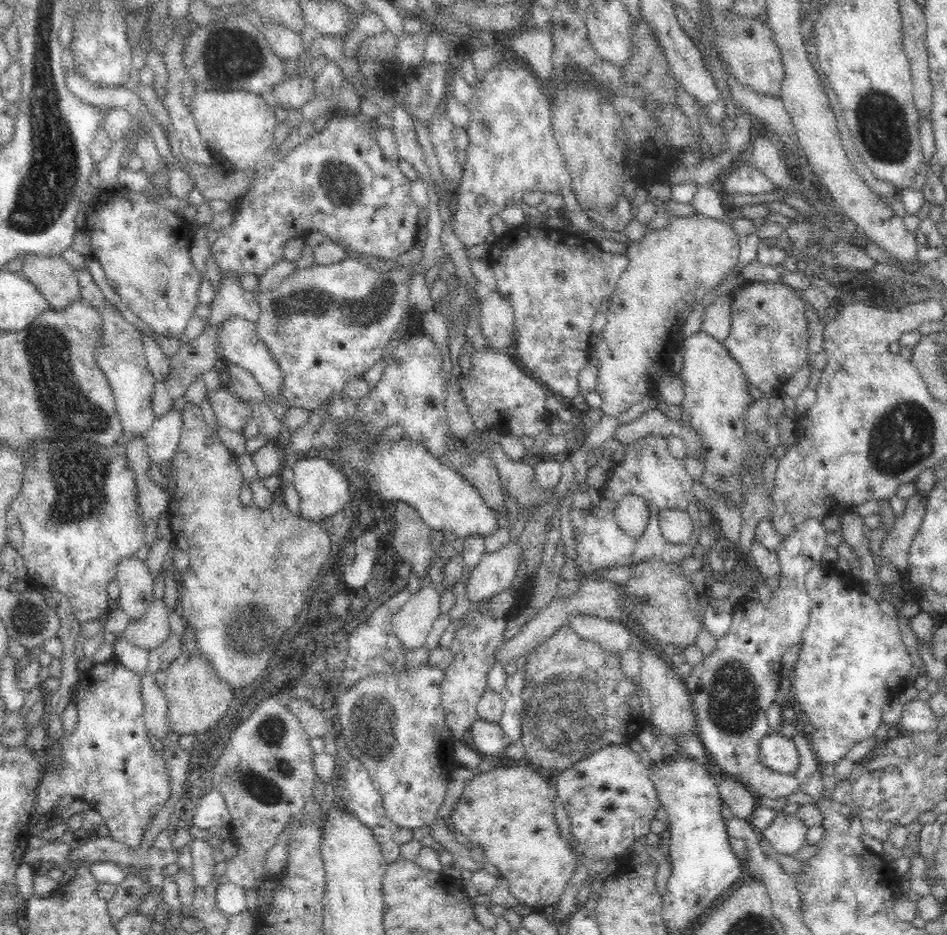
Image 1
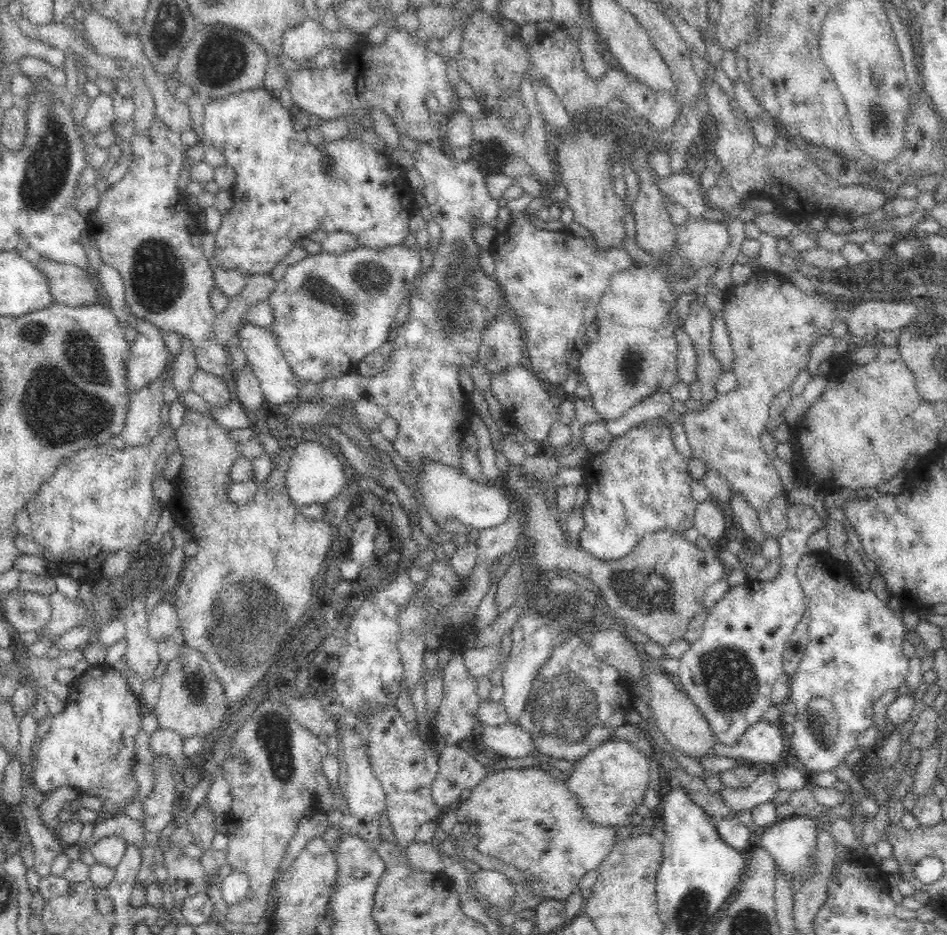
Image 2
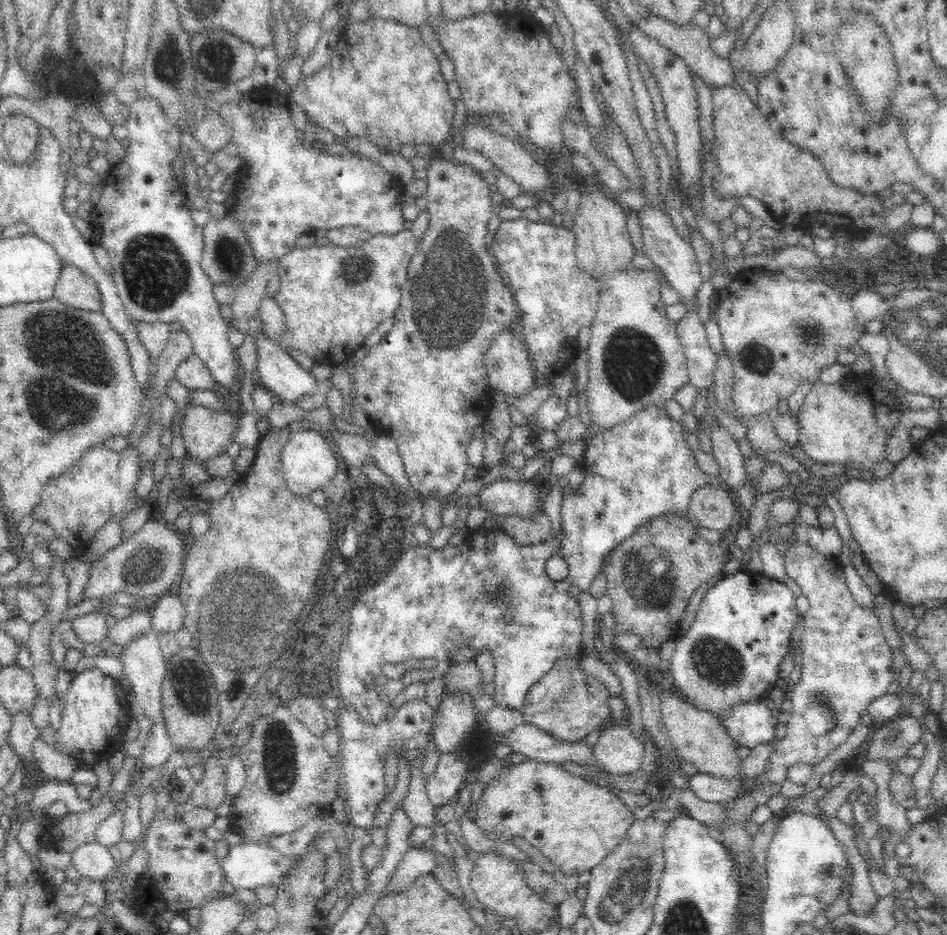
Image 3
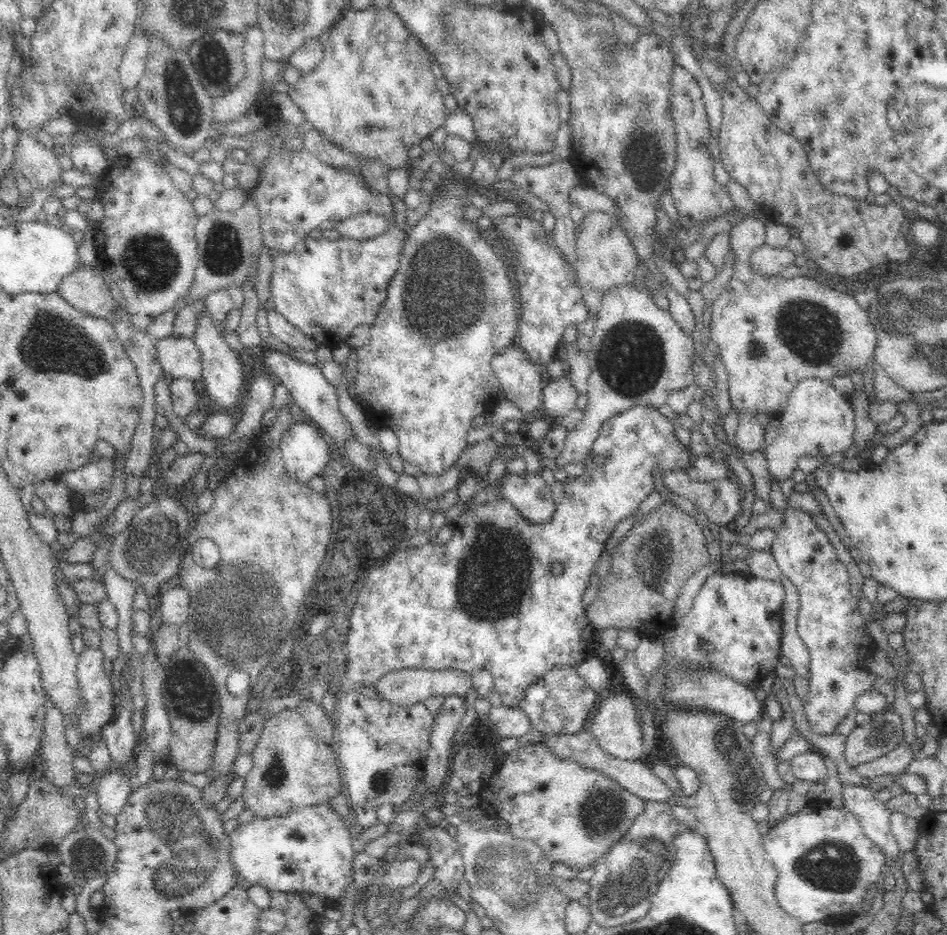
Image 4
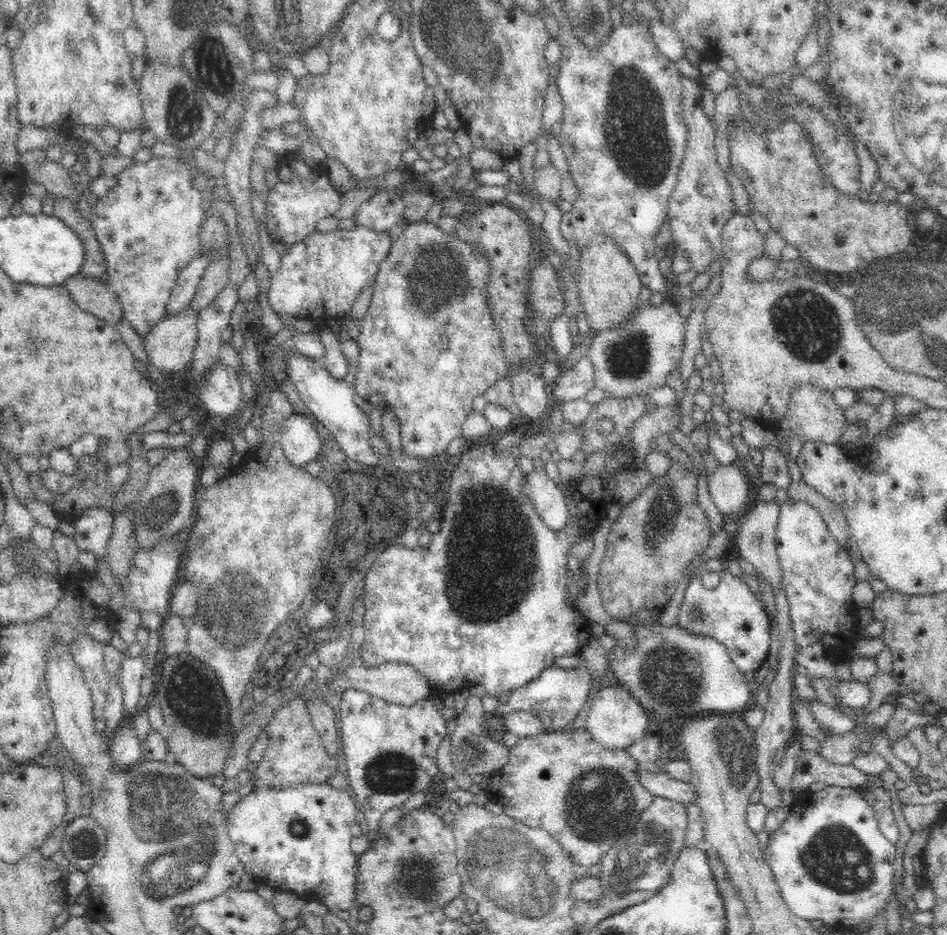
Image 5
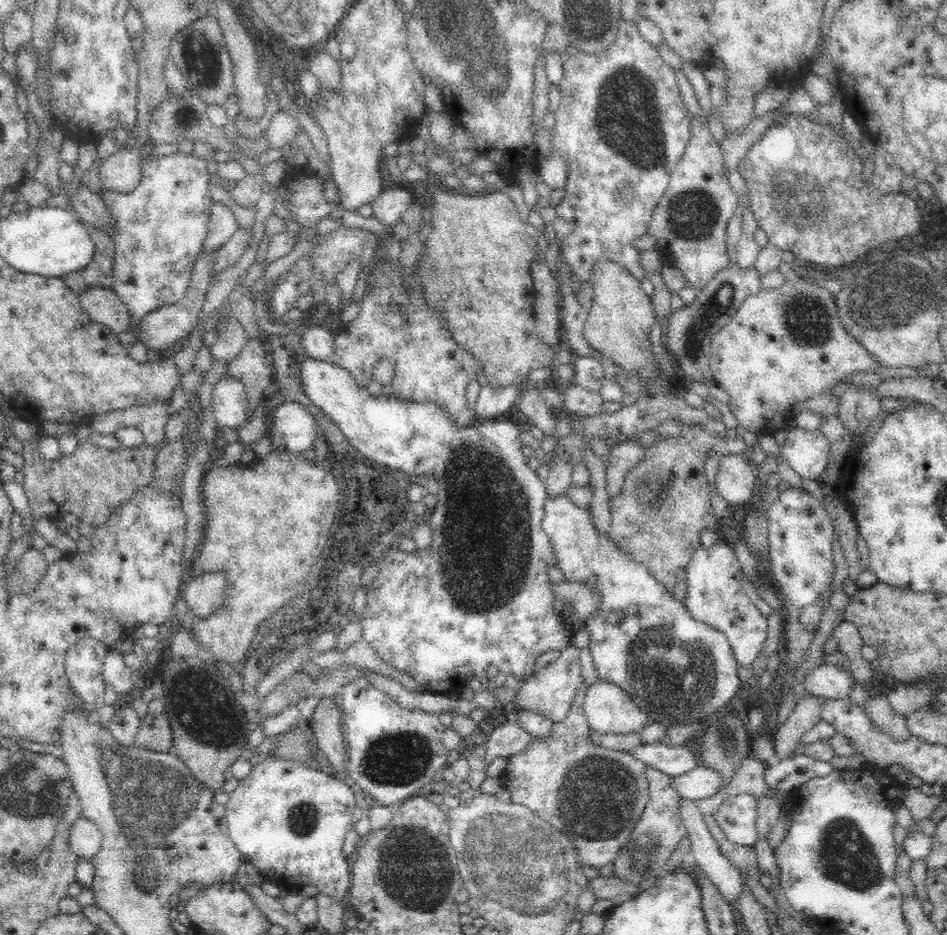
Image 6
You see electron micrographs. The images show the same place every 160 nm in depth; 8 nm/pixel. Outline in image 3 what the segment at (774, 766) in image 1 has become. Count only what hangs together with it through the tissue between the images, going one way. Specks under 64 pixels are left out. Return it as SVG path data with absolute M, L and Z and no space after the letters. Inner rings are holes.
M752 701L738 705L725 720L726 731L732 743L749 748L750 751L761 744L775 744L775 728L778 721L772 717L765 703Z

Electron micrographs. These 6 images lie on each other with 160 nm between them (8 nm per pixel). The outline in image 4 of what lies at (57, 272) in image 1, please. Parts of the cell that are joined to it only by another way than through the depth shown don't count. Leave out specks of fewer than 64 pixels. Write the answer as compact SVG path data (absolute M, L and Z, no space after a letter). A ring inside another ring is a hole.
M81 264L62 279L58 295L79 312L90 317L106 317L113 314L114 299L101 274L100 267Z

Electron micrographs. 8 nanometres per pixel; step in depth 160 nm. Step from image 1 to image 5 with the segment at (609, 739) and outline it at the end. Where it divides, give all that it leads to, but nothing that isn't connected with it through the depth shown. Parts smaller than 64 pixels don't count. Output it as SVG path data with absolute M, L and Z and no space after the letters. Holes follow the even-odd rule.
M552 666L545 668L532 682L511 692L506 704L499 703L497 710L499 714L526 711L538 717L544 728L559 730L568 728L584 708L584 704L590 697L589 694L592 694L591 676L584 669Z

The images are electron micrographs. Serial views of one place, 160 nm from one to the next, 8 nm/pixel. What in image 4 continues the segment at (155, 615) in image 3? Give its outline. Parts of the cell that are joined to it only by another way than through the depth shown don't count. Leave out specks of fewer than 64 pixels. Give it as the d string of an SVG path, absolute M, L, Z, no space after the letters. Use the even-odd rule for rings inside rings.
M173 584L160 593L160 603L157 604L160 620L164 625L179 627L187 622L190 598L184 588Z

